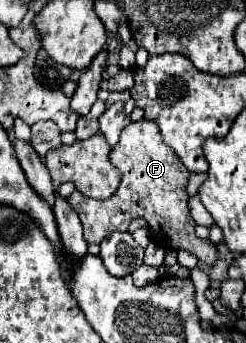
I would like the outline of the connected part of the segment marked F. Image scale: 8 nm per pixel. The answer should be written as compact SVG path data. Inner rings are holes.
M142 119L138 123L128 123L120 135L120 141L110 151L110 161L116 169L122 173L120 187L116 195L112 195L106 201L96 201L80 195L80 191L74 191L68 197L68 203L78 213L82 227L84 227L84 239L88 243L102 243L108 233L112 231L128 231L128 225L136 217L144 217L150 225L152 237L156 239L160 233L160 245L166 249L188 249L192 251L202 263L214 263L218 259L216 245L208 239L200 239L194 233L196 221L192 219L188 211L188 169L180 163L178 155L162 141L160 129L154 121Z

